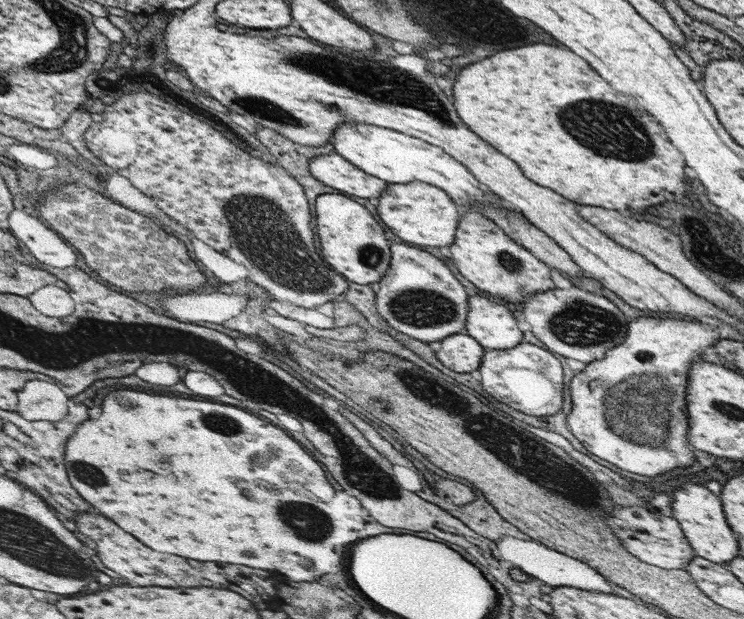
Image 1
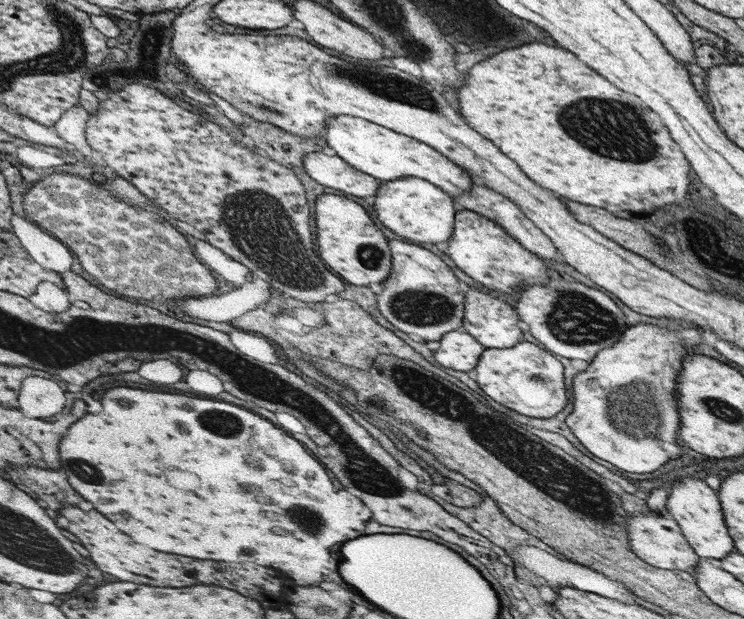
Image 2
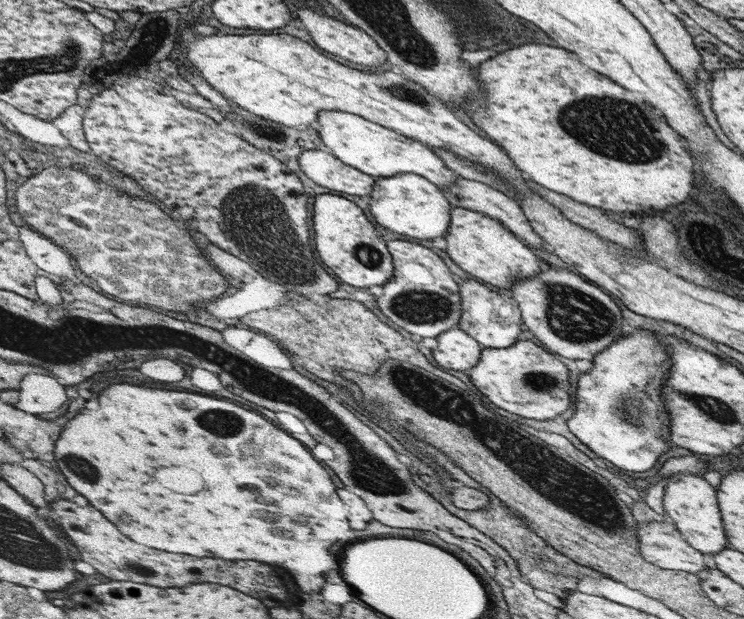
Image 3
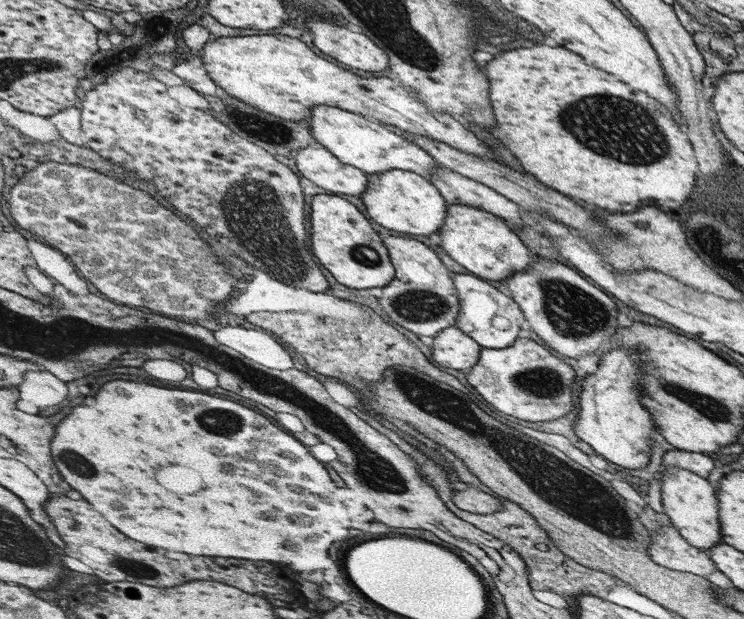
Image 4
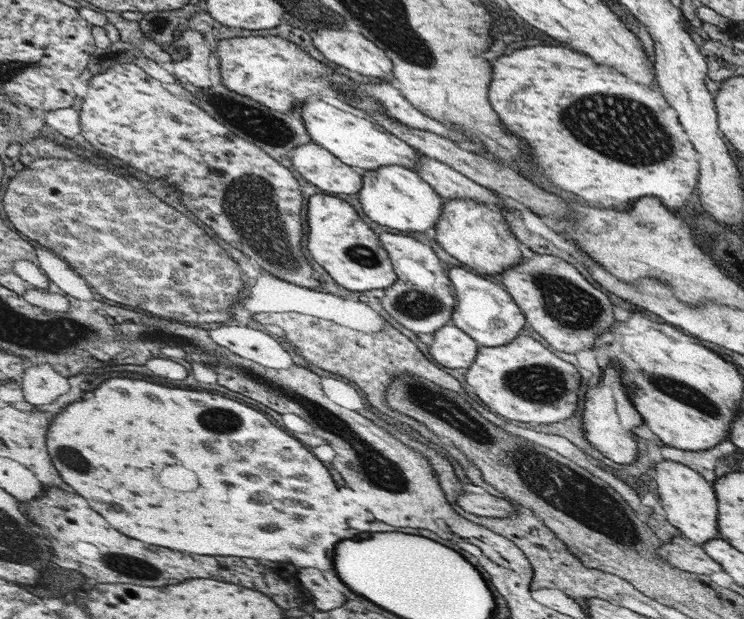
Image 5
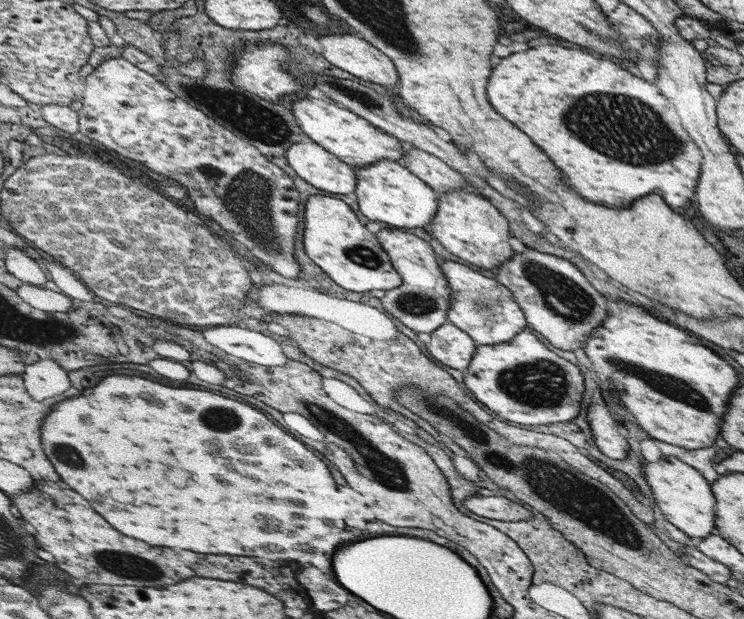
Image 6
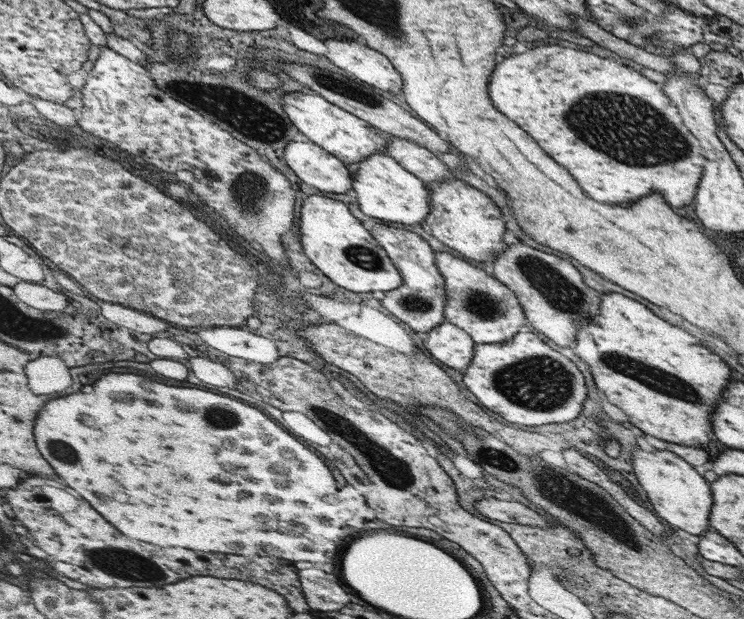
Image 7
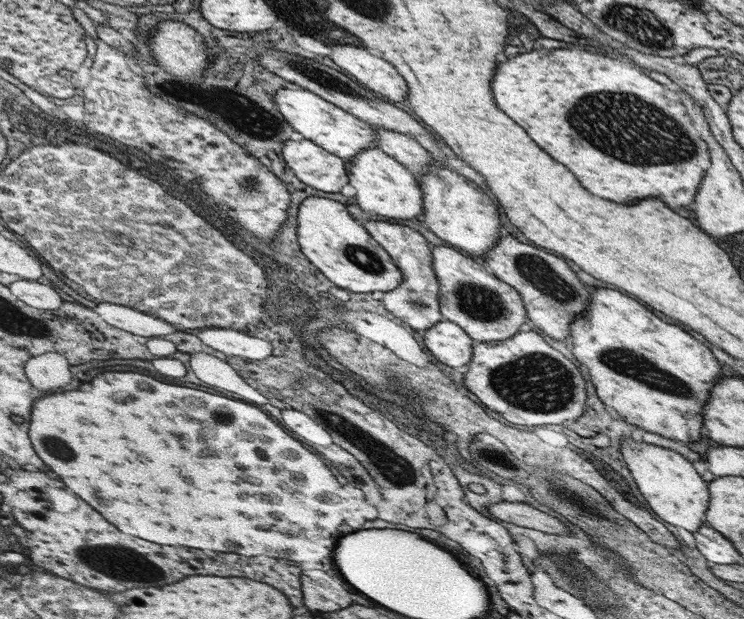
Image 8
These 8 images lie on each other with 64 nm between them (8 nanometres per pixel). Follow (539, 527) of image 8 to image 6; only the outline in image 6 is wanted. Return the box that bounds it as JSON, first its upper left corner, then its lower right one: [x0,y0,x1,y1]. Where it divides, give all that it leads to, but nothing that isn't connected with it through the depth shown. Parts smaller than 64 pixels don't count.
[464,495,532,522]

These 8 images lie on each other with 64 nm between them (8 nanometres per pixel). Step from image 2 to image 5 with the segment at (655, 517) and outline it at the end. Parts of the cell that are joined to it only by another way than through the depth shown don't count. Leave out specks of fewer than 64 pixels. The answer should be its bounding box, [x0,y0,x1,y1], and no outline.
[657,535,723,576]

